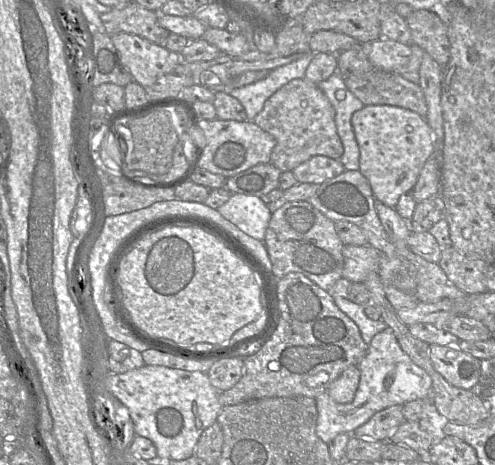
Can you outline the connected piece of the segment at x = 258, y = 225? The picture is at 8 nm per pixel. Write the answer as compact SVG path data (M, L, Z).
M231 194L230 199L217 211L248 236L259 241L264 241L272 213L261 198L244 194Z

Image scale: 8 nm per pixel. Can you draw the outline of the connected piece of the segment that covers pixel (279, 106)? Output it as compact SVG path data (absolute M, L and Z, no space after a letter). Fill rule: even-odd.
M305 77L291 80L276 91L253 121L275 138L270 163L281 172L292 171L313 156L340 160L343 154L335 124L335 109L319 85Z

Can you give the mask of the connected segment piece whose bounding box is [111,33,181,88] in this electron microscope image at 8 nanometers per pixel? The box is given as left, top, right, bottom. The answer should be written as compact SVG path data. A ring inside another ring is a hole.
M118 33L112 35L111 39L122 65L129 71L133 81L144 88L155 84L181 62L179 53L134 34Z

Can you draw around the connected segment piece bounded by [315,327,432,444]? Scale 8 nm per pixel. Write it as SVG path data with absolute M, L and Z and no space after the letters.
M390 327L373 337L358 368L360 370L359 385L350 403L335 402L327 391L315 398L318 411L316 434L327 444L340 433L352 434L375 413L387 407L404 405L416 399L430 398L432 386L430 376L402 350Z

